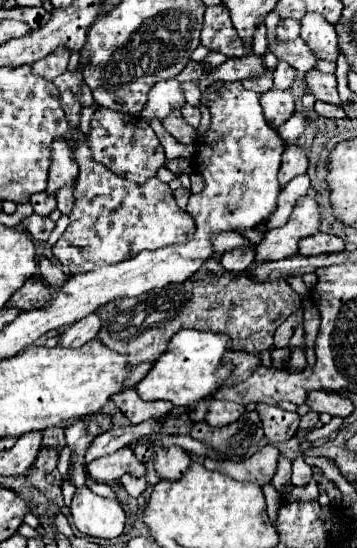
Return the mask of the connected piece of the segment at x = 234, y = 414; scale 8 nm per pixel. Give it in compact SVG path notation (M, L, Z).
M212 400L210 412L206 416L206 422L212 426L224 426L230 422L236 422L244 412L244 406L230 400Z

